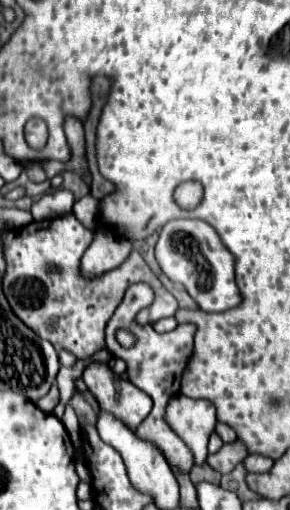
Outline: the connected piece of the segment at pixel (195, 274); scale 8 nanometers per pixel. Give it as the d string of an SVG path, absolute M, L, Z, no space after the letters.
M174 219L166 223L160 231L156 259L174 283L182 283L186 287L202 311L220 313L242 303L240 289L234 281L234 257L224 247L216 231L202 219Z

